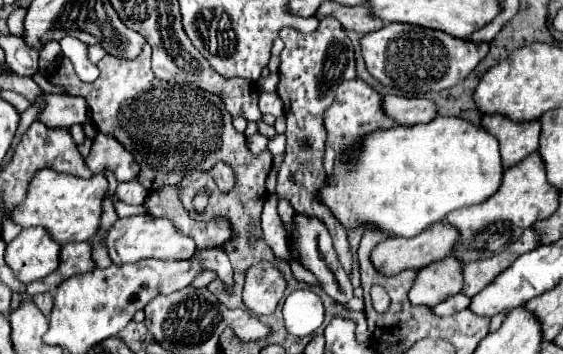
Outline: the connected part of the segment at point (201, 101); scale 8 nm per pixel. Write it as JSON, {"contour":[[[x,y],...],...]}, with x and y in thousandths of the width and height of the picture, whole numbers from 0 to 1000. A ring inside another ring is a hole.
{"contour":[[[259,121],[242,167],[210,167],[202,155],[188,155],[174,178],[178,218],[167,234],[146,234],[135,218],[121,167],[114,161],[99,206],[89,212],[89,229],[114,240],[124,268],[142,268],[156,285],[174,370],[206,387],[213,404],[220,404],[220,415],[227,415],[227,427],[234,427],[234,438],[249,460],[245,511],[263,540],[284,534],[291,523],[316,523],[323,500],[341,494],[348,483],[369,483],[387,455],[416,477],[419,523],[412,540],[391,551],[391,590],[384,602],[384,613],[398,607],[416,641],[416,669],[398,692],[416,754],[416,811],[412,822],[405,822],[394,794],[377,794],[369,805],[369,816],[380,822],[391,856],[398,856],[405,873],[423,873],[423,867],[433,873],[430,811],[433,811],[437,760],[458,737],[490,743],[490,754],[501,766],[504,788],[512,794],[508,833],[515,833],[526,816],[547,816],[547,805],[529,799],[519,782],[515,749],[508,737],[487,732],[483,709],[465,681],[462,602],[469,579],[469,511],[483,466],[483,432],[469,421],[455,444],[440,421],[437,387],[416,364],[412,325],[398,308],[398,285],[387,268],[359,257],[355,246],[302,240],[295,229],[277,223],[268,192],[268,153],[270,138]],[[448,647],[462,669],[455,692],[440,692],[437,681],[440,653]]]}

